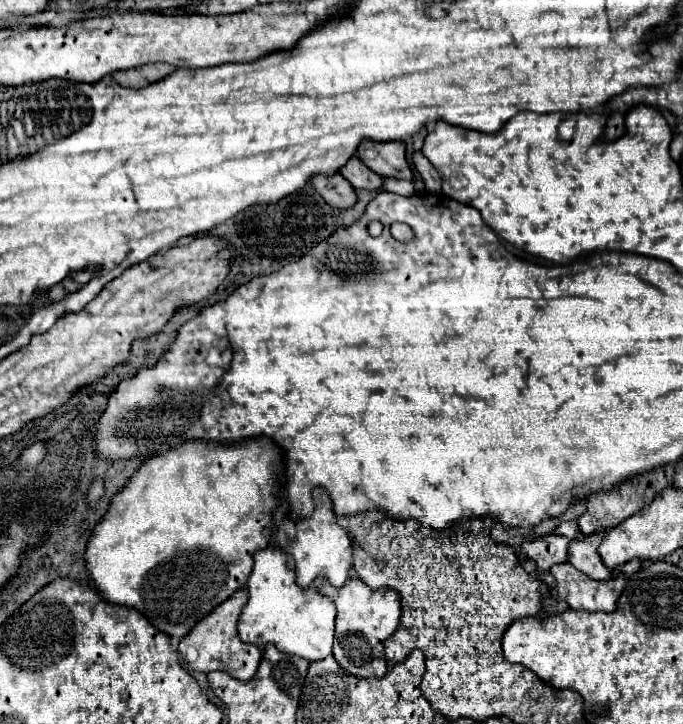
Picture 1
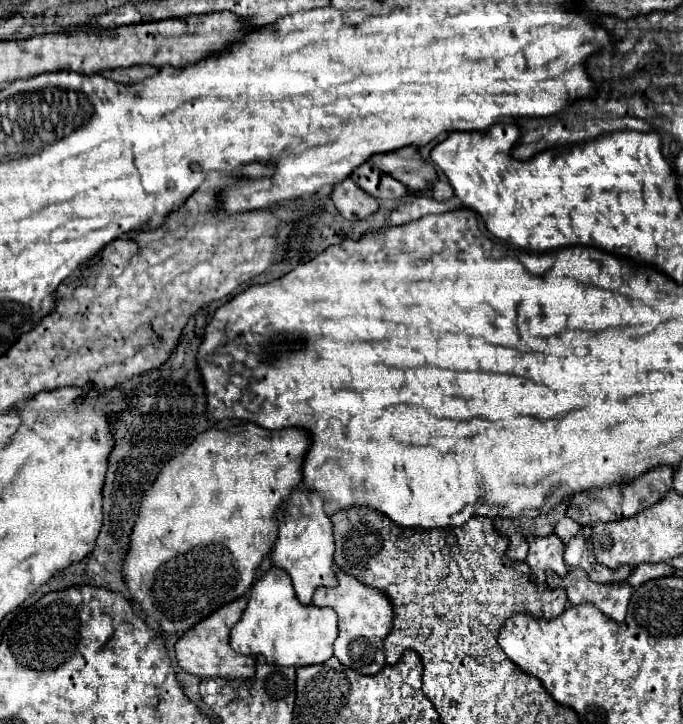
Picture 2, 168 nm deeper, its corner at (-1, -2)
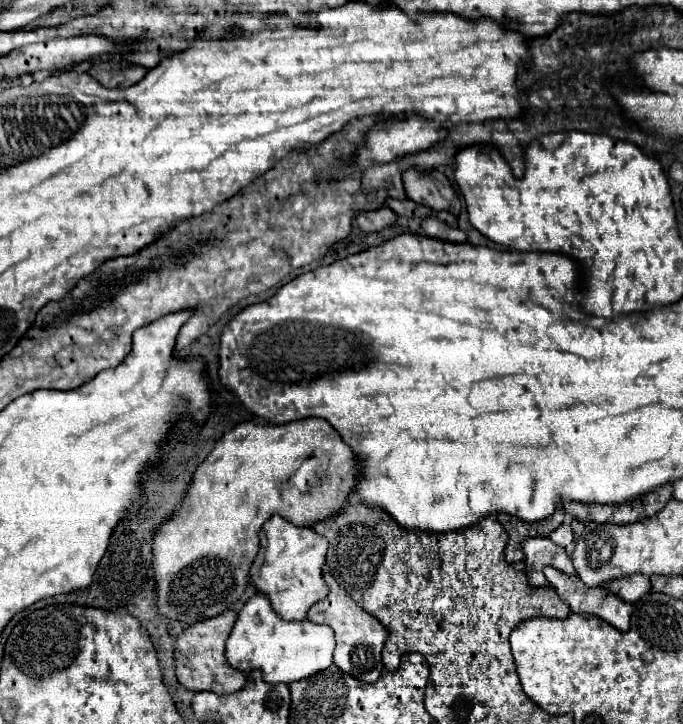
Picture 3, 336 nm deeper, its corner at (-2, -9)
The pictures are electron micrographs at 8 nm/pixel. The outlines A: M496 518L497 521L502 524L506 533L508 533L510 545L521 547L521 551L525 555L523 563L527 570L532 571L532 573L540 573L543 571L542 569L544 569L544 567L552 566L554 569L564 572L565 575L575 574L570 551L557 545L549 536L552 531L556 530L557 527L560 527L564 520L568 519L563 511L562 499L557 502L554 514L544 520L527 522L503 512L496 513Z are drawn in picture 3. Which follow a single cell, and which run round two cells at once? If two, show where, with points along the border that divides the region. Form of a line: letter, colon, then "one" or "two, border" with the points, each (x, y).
A: two, border (549, 536), (529, 537), (520, 546)

